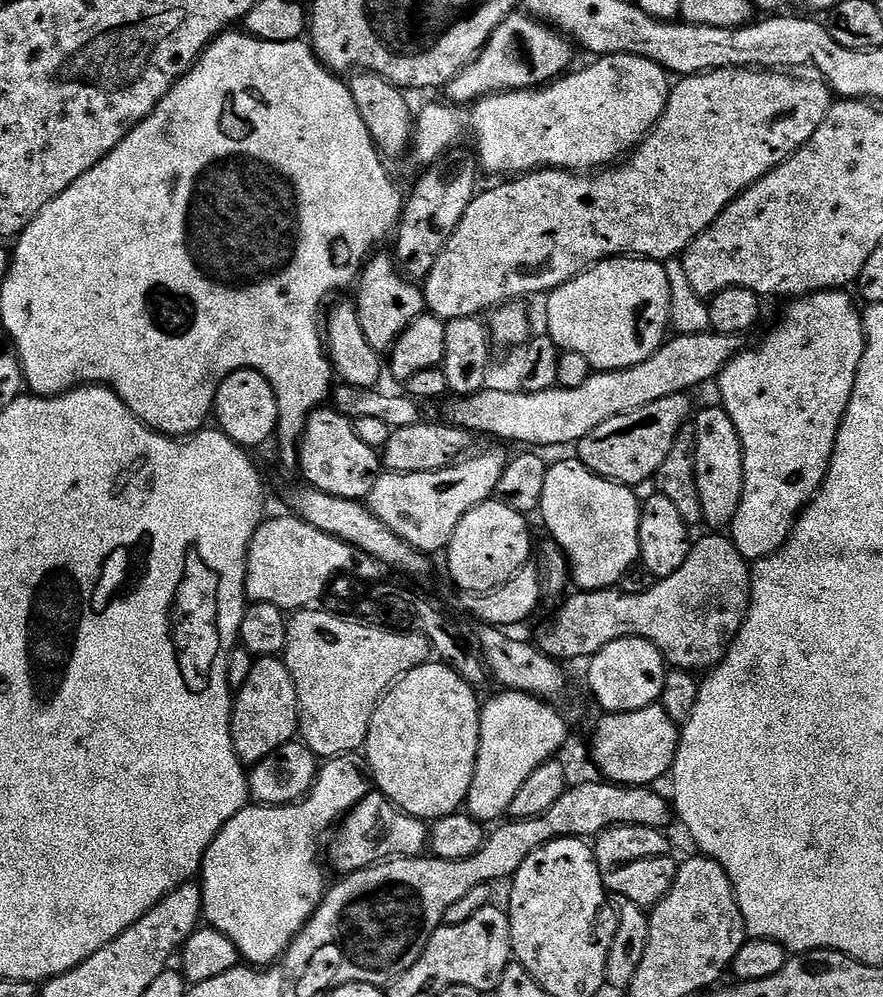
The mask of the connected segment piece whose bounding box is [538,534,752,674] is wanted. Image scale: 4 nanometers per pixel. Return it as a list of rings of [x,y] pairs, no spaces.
[[[708,535],[712,536],[704,536],[697,544],[695,541],[689,547],[686,562],[682,562],[674,574],[657,579],[655,586],[642,594],[626,594],[619,590],[573,591],[573,596],[553,614],[552,621],[541,630],[538,646],[553,660],[569,662],[568,660],[580,660],[583,656],[591,658],[615,640],[641,636],[664,655],[665,661],[673,669],[693,674],[715,669],[728,653],[728,648],[734,642],[748,613],[748,603],[752,597],[752,570],[749,561],[745,560],[727,535]]]

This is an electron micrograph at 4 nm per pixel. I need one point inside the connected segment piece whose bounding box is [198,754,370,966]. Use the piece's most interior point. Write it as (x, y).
(261, 880)

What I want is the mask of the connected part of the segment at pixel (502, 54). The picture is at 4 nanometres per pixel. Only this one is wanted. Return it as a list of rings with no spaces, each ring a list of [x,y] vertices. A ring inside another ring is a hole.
[[[517,10],[500,23],[476,59],[446,85],[447,99],[456,106],[468,106],[484,97],[513,90],[536,90],[565,75],[573,67],[574,44],[563,32],[534,16]]]

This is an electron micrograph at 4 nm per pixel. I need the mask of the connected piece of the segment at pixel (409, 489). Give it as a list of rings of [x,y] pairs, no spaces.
[[[488,448],[477,456],[471,456],[429,472],[381,471],[366,503],[379,520],[386,522],[386,526],[398,534],[398,538],[410,542],[410,546],[419,552],[443,553],[464,515],[497,495],[496,487],[502,478],[502,470],[510,459],[509,453],[500,448]]]

